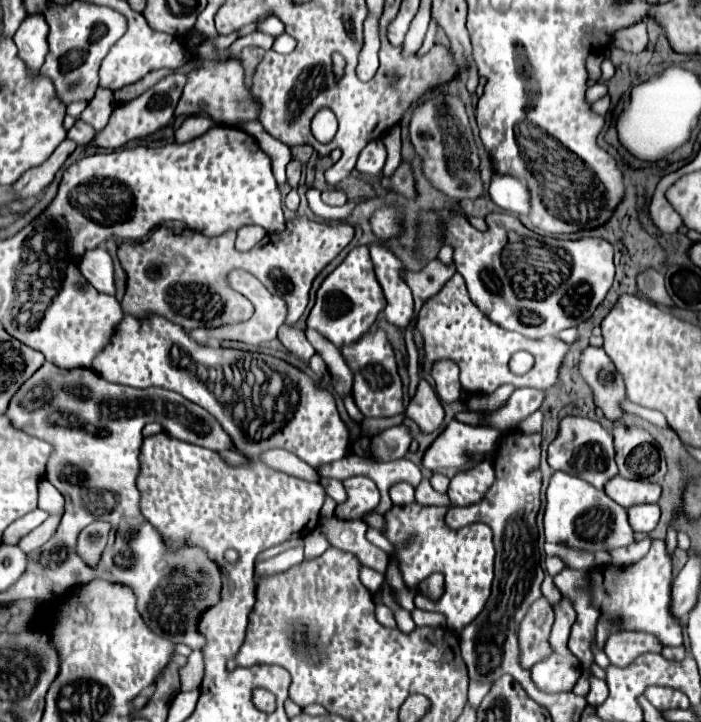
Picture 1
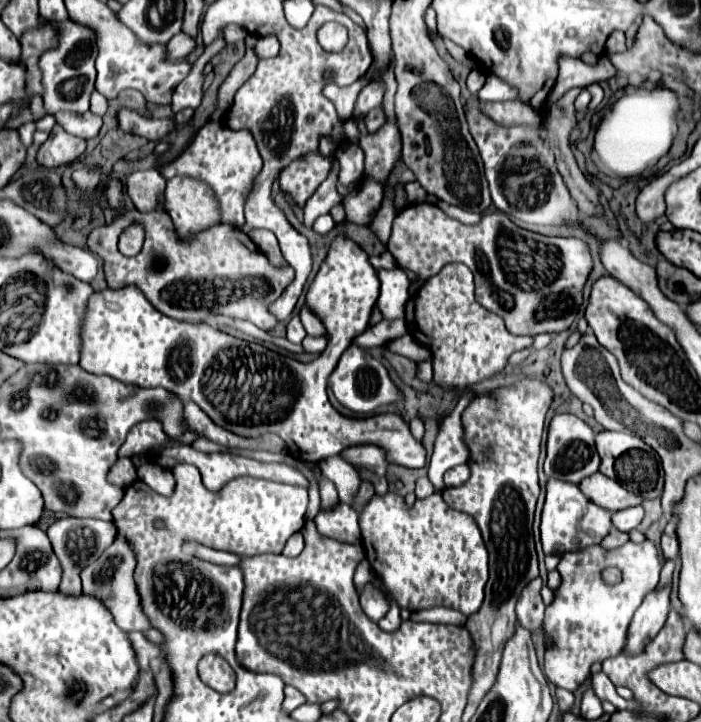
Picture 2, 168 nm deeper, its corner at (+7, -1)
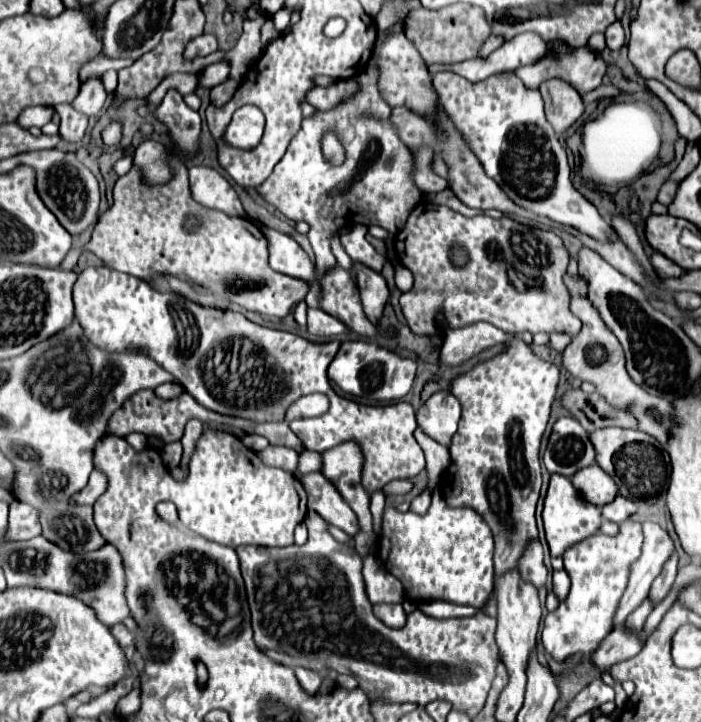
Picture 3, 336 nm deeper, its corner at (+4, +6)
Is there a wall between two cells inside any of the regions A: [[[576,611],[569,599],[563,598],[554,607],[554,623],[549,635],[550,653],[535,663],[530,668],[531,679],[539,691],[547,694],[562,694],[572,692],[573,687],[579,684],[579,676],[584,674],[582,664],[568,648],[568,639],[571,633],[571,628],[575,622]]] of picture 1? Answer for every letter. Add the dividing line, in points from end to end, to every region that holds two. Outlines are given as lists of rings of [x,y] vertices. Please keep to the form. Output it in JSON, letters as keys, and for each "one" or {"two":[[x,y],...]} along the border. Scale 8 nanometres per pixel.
{"A":"one"}

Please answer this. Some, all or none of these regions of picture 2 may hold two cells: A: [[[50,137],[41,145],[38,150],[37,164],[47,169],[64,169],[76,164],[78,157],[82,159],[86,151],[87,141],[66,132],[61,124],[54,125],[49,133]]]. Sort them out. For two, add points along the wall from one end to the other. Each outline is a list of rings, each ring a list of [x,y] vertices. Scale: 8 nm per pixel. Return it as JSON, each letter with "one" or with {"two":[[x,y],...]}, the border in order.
{"A":"one"}

